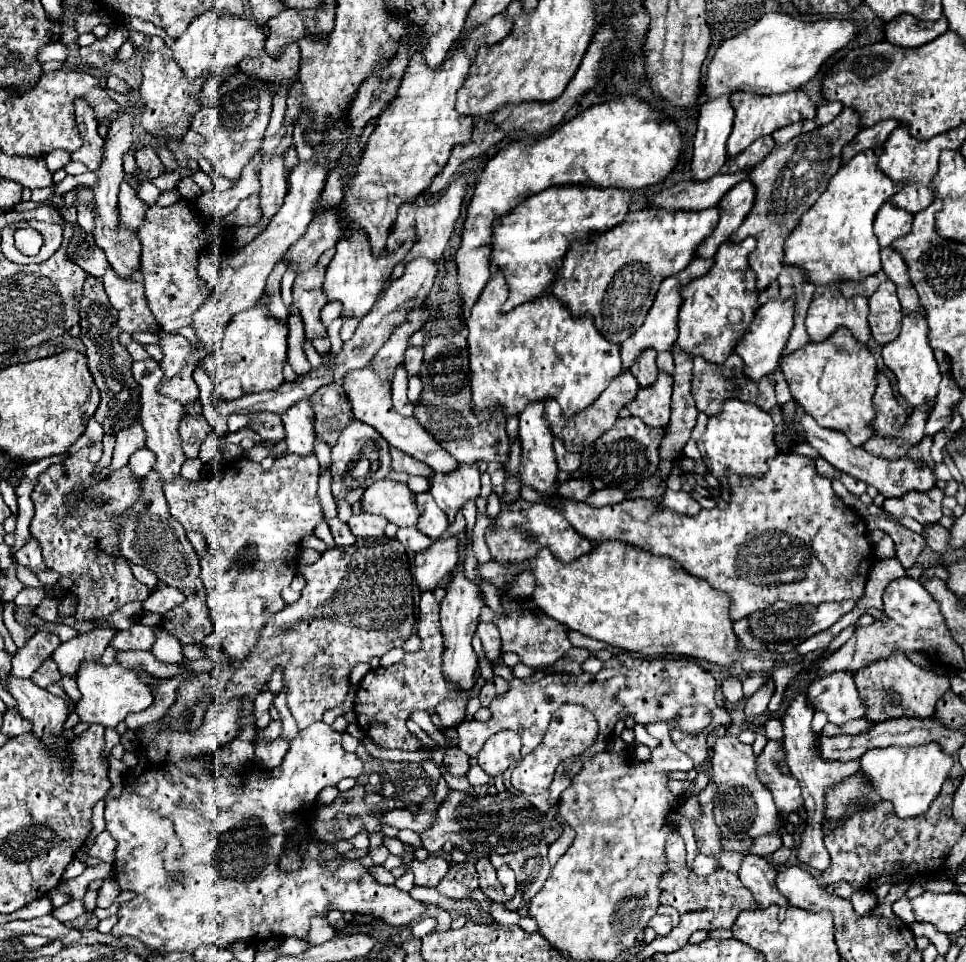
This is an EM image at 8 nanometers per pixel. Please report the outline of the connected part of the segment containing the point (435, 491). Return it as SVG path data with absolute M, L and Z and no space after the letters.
M460 465L450 473L434 473L430 483L430 493L446 511L450 523L454 521L456 511L462 509L468 499L476 499L480 495L478 465Z

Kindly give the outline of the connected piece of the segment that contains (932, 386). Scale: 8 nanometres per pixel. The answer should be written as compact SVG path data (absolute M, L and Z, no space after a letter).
M906 313L902 319L902 329L900 329L898 339L882 347L882 359L886 367L896 375L898 391L912 407L918 407L924 401L930 401L930 405L934 405L938 385L940 385L940 371L938 371L938 363L934 359L934 353L928 341L928 333L930 333L930 327L926 325L924 313Z

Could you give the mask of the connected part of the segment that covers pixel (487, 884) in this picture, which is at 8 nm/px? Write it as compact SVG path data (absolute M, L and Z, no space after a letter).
M480 859L480 863L476 863L476 871L480 875L480 889L496 903L506 903L506 895L504 895L504 889L498 881L498 875L496 875L496 869L492 867L492 863L488 859Z

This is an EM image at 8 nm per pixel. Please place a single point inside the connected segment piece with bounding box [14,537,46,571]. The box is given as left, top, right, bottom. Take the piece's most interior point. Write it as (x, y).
(30, 555)

